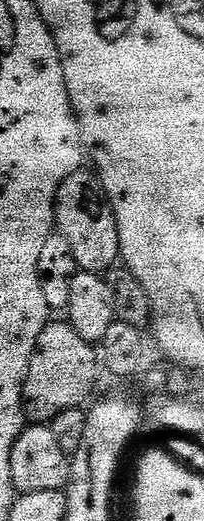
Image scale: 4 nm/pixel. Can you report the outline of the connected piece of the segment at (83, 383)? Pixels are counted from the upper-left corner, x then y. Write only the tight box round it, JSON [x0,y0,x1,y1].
[23,322,101,425]

